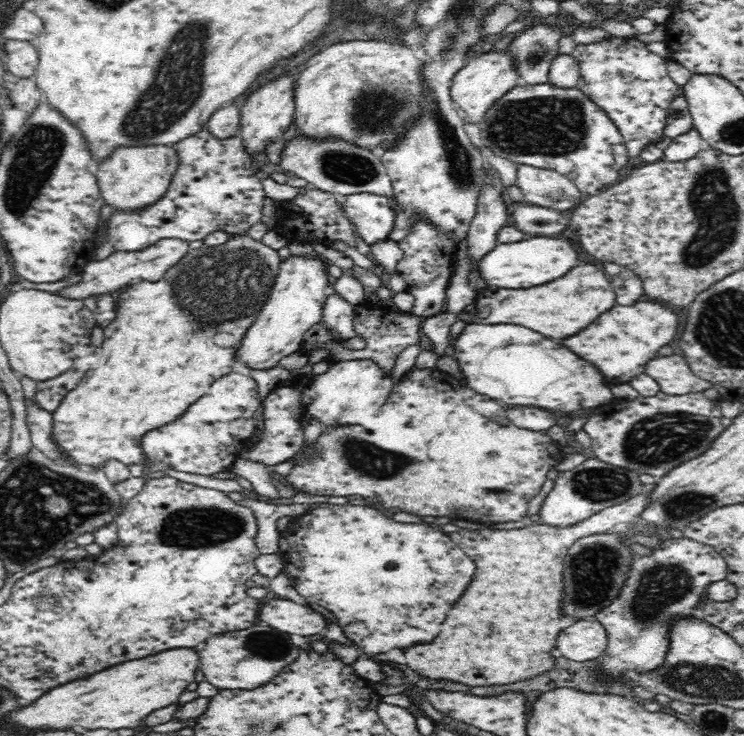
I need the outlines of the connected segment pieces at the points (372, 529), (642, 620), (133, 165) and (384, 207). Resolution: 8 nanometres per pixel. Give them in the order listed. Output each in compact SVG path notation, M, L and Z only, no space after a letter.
M326 502L314 503L309 509L296 516L288 528L281 532L281 536L288 542L288 550L281 552L281 559L285 562L284 572L291 578L291 584L298 591L298 594L305 601L316 602L328 610L332 610L336 614L336 618L340 620L339 626L344 631L344 634L355 643L355 646L367 657L371 657L379 652L386 652L390 648L401 648L404 650L407 646L416 644L416 642L430 642L432 638L438 636L438 628L442 626L442 620L446 618L444 608L452 606L460 594L464 592L466 584L470 582L472 574L474 574L474 562L458 548L448 535L443 532L438 532L430 526L424 524L404 524L404 522L394 522L392 518L386 518L380 514L380 510L376 508L364 508L364 506L350 506L350 504L331 504Z
M686 537L664 540L663 547L653 551L649 558L636 558L622 596L596 614L608 637L606 652L598 658L608 678L630 679L636 672L657 669L666 654L670 619L693 617L694 606L706 587L724 580L728 571L724 559L711 546Z
M168 145L118 146L110 158L102 158L93 171L102 198L114 209L139 209L148 206L166 192L173 176L178 155Z
M356 193L340 199L343 212L365 242L371 245L389 237L398 209L394 198Z

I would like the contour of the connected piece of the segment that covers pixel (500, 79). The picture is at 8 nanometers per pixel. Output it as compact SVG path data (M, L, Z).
M487 48L486 52L477 58L469 59L468 64L458 70L451 81L450 96L452 102L465 112L466 122L476 124L498 98L519 84L519 77L514 73L509 54L495 53Z

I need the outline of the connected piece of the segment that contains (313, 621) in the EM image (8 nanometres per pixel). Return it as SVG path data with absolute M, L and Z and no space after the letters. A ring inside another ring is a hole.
M276 598L266 604L262 604L259 609L258 621L264 621L266 624L290 634L300 634L300 636L312 636L325 633L327 630L327 620L321 613L314 610L307 604L302 605L291 599Z

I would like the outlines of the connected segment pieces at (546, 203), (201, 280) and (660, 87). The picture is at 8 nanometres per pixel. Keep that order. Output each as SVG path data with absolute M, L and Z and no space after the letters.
M517 164L516 180L524 202L530 202L530 205L570 211L582 198L576 185L556 170Z
M230 233L228 240L218 246L206 246L202 245L198 249L189 249L189 251L178 261L178 264L169 268L162 276L162 280L158 279L158 282L138 281L131 284L123 292L118 294L118 302L116 302L116 316L114 320L104 328L104 342L90 350L90 354L81 354L78 358L74 358L74 366L68 368L70 372L80 372L82 378L80 382L68 390L68 392L62 398L60 406L52 412L54 418L53 438L57 442L58 446L62 448L69 458L72 458L72 464L85 468L88 465L95 464L100 468L103 462L110 460L110 458L116 458L126 464L142 461L142 435L146 434L148 430L154 430L158 426L164 426L172 420L176 420L179 414L182 414L186 407L193 403L197 398L200 398L203 394L206 394L211 384L221 376L230 374L232 372L232 365L236 362L236 352L242 344L242 339L246 334L246 331L254 324L256 316L262 305L266 302L273 284L278 276L280 268L280 256L278 251L262 241L255 240L248 233Z
M610 36L610 40L601 40L592 44L579 44L572 55L578 59L580 79L577 87L588 95L592 101L602 107L616 127L620 129L622 138L630 156L636 156L646 145L655 144L662 137L662 128L666 122L668 105L678 94L678 87L666 70L667 58L650 52L645 43L634 40L622 40L620 37Z

